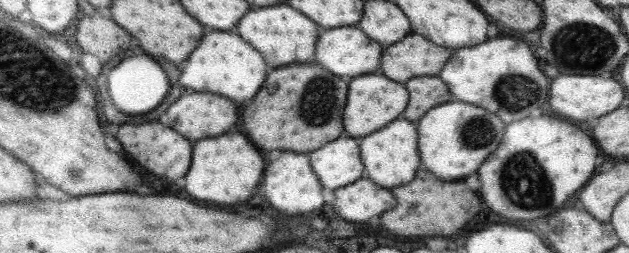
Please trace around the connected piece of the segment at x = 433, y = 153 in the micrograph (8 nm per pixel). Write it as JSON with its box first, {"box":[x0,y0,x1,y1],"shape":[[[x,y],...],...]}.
{"box":[415,101,505,181],"shape":[[[451,101],[443,105],[433,106],[421,118],[415,121],[417,149],[420,163],[427,171],[443,181],[461,179],[469,173],[477,173],[479,165],[497,147],[501,141],[505,125],[497,119],[497,115],[487,113],[485,109],[461,101]]]}

